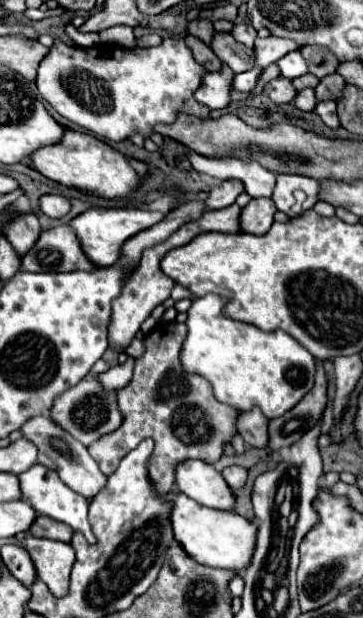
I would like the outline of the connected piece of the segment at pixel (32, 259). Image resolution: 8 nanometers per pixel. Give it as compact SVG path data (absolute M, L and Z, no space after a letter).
M69 225L41 233L35 247L21 259L21 267L31 273L69 273L95 271L95 263L83 253L79 239Z

